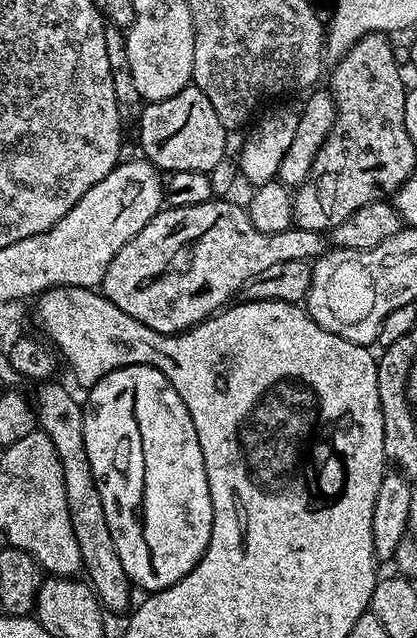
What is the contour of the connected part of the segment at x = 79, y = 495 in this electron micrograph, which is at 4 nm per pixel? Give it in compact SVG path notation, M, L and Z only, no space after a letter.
M49 380L39 387L40 390L34 394L34 409L36 411L36 421L39 429L43 430L46 436L50 436L50 440L54 444L54 452L58 452L58 460L62 464L62 476L64 477L64 483L66 484L66 508L70 508L70 528L74 528L74 540L78 540L78 552L82 552L82 560L84 561L82 570L86 575L86 581L93 590L96 591L96 597L100 599L101 606L104 607L105 611L111 612L112 610L116 614L120 614L124 609L127 611L129 607L133 605L132 602L132 590L134 591L134 584L128 579L128 573L126 568L122 568L122 559L118 557L118 548L114 548L114 536L110 536L110 524L106 524L106 511L102 509L102 496L98 492L98 484L94 480L94 472L90 468L90 456L86 456L86 436L84 435L84 406L81 403L76 403L76 398L67 390L64 386L59 386L56 380Z

